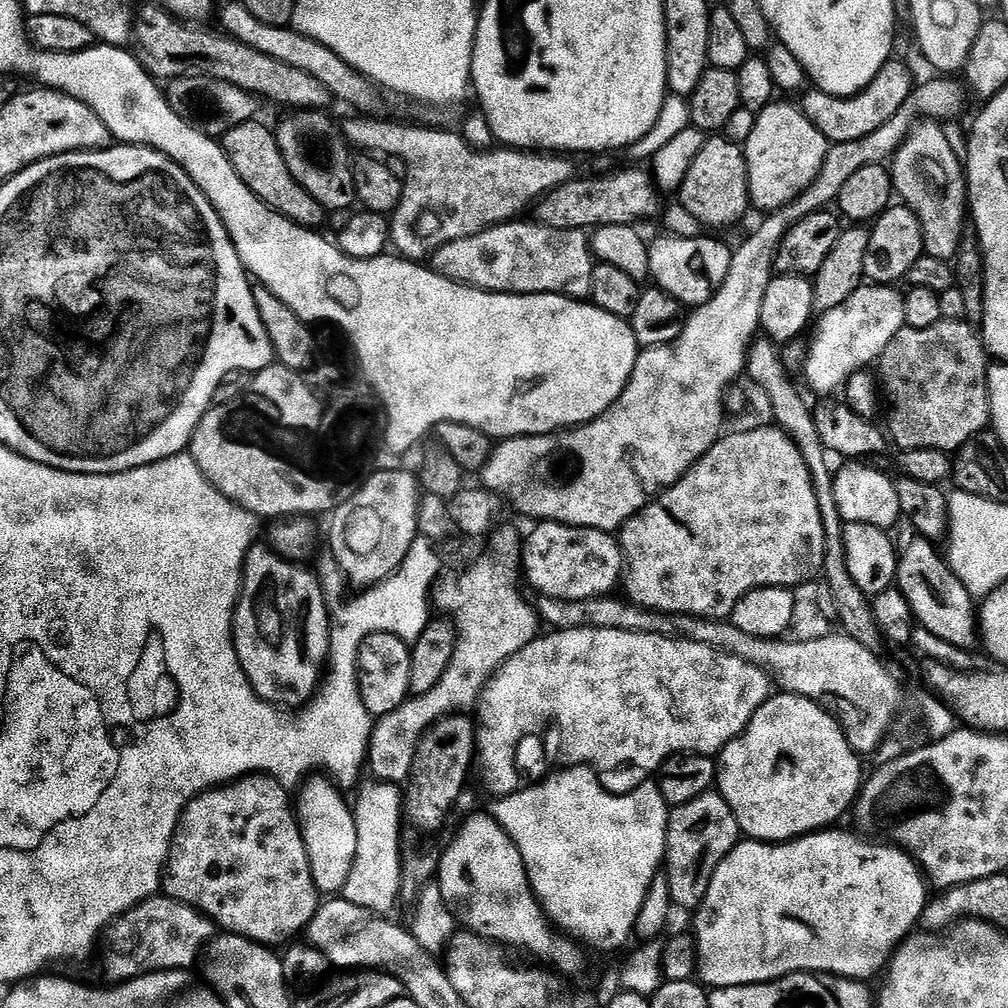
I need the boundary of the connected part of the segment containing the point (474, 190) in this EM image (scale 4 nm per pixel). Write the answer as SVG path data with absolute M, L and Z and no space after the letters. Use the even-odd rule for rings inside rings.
M442 130L434 131L434 139L432 139L432 176L428 176L427 182L418 182L414 178L406 177L404 182L404 193L402 194L402 198L400 199L400 205L396 207L396 211L391 213L390 216L390 244L393 249L403 259L410 260L413 262L424 262L427 261L435 252L438 250L442 250L442 246L446 246L450 242L458 242L458 238L470 238L474 234L482 234L487 228L495 228L498 224L507 224L509 222L515 221L517 218L523 217L520 216L524 211L527 210L528 207L531 206L532 203L535 202L539 196L544 196L549 192L549 196L545 198L544 201L540 204L540 216L538 216L539 223L545 224L546 226L550 226L554 230L578 230L579 228L583 228L585 230L595 230L600 227L602 224L630 224L633 226L639 225L639 220L652 220L656 215L661 215L662 212L662 204L660 208L660 195L662 195L661 189L658 187L653 173L651 171L643 172L640 168L620 168L617 172L608 172L605 176L596 176L593 180L582 180L582 178L575 178L569 181L568 184L560 185L555 188L555 179L558 177L559 173L554 171L554 160L546 160L545 152L535 152L532 150L500 150L504 152L496 152L497 150L477 150L469 146L465 140L463 135L457 134L456 136L452 132L442 132ZM434 206L452 206L452 208L458 208L458 220L442 220L442 226L444 226L444 236L438 240L438 236L440 234L436 234L434 236L434 232L436 232L436 226L428 226L428 224L422 224L422 226L418 226L416 222L416 218L418 218L418 214L422 212L422 214L426 214L424 210L428 210L428 208L434 208ZM418 234L430 234L428 238L436 238L436 244L432 242L432 240L418 240Z

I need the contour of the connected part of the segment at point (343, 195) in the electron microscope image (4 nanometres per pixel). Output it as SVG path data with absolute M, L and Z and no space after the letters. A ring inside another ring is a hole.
M292 110L287 113L288 117L285 118L284 121L281 122L280 125L275 125L274 131L276 134L276 141L278 142L278 146L282 150L282 158L286 158L286 166L290 166L290 174L294 174L294 178L298 178L298 182L302 185L303 188L306 189L310 194L314 194L314 198L318 198L318 202L322 205L325 210L329 213L332 212L340 212L343 208L348 208L353 203L354 205L357 203L358 197L356 194L356 170L354 167L354 149L351 144L348 142L348 138L343 127L340 128L335 124L334 121L328 117L329 113L324 110Z

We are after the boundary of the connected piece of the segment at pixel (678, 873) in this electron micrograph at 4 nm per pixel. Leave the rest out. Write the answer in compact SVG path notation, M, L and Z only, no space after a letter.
M719 791L703 792L685 804L675 805L668 814L668 846L666 871L673 905L677 909L695 910L706 898L710 878L714 870L730 854L735 844L740 843L742 833L730 806L721 798Z

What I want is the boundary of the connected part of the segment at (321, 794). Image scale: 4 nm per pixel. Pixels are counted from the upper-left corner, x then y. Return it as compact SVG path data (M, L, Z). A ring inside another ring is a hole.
M309 779L299 789L300 801L295 801L294 811L297 820L300 821L300 833L304 839L310 874L316 883L317 892L340 894L350 878L350 870L358 854L357 817L353 809L352 812L348 809L348 804L344 801L345 793L331 779L323 779Z

